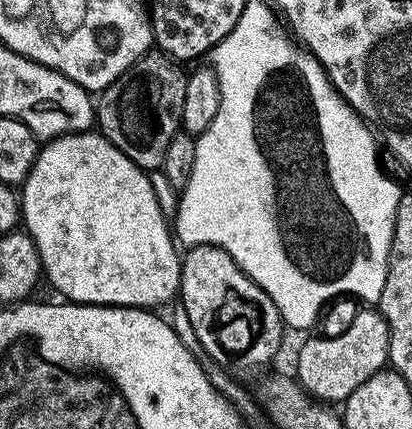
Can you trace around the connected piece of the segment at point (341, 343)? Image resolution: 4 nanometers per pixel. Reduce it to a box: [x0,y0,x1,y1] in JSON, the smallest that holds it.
[295,308,390,403]

